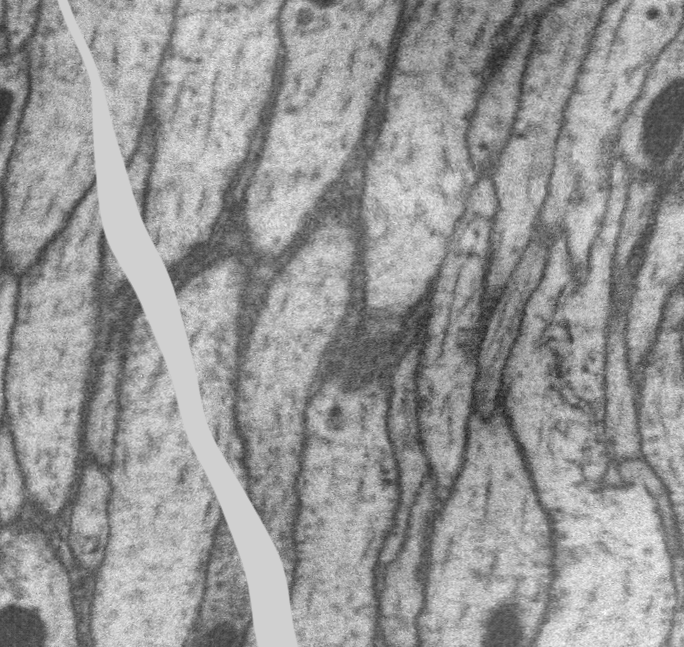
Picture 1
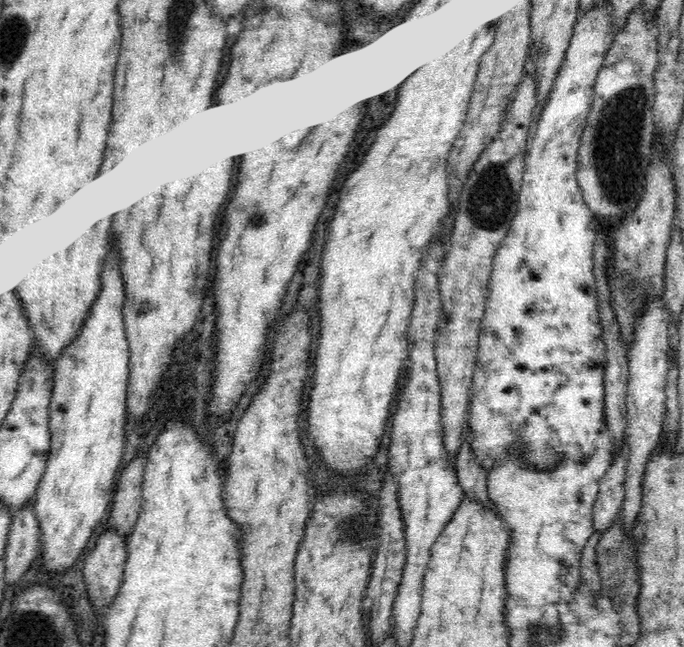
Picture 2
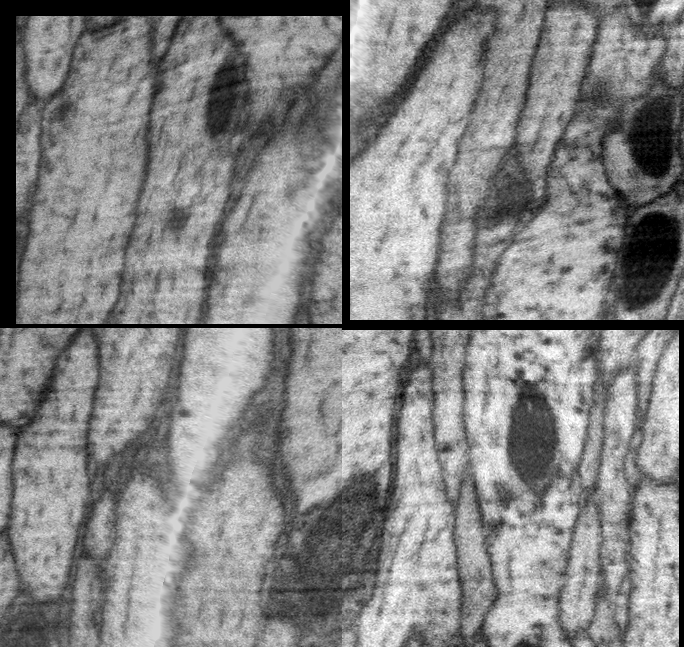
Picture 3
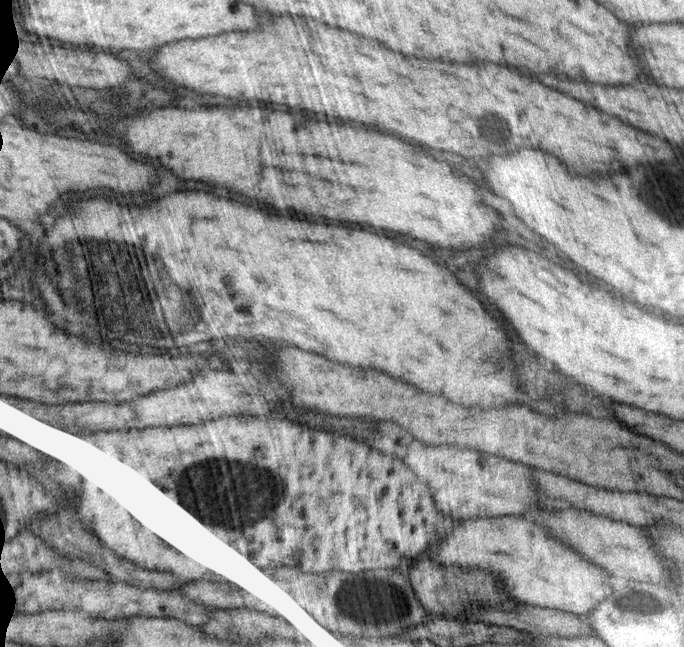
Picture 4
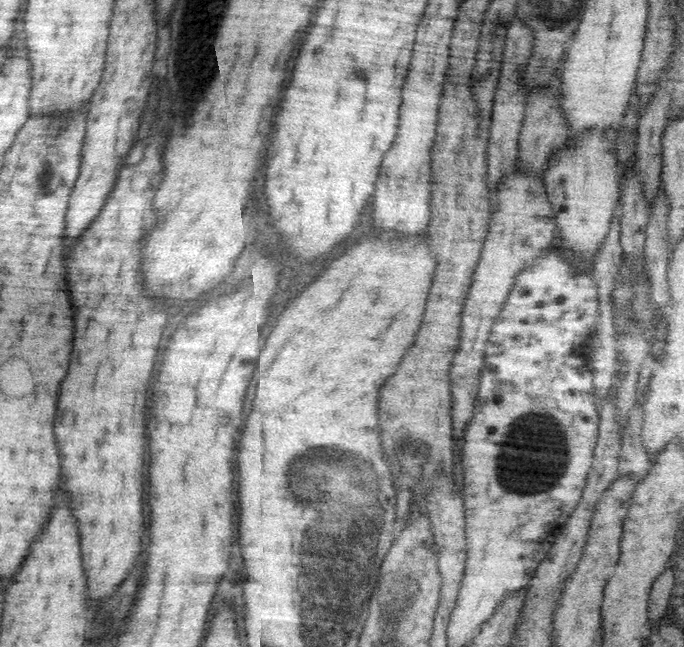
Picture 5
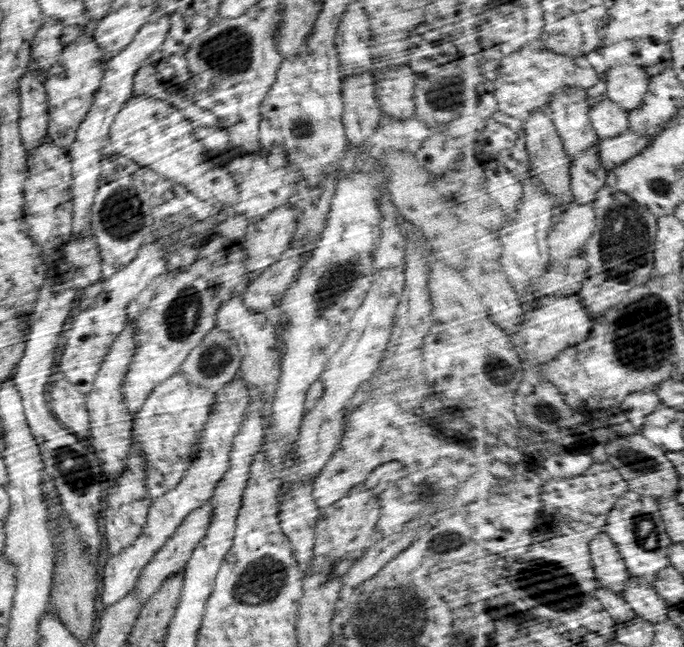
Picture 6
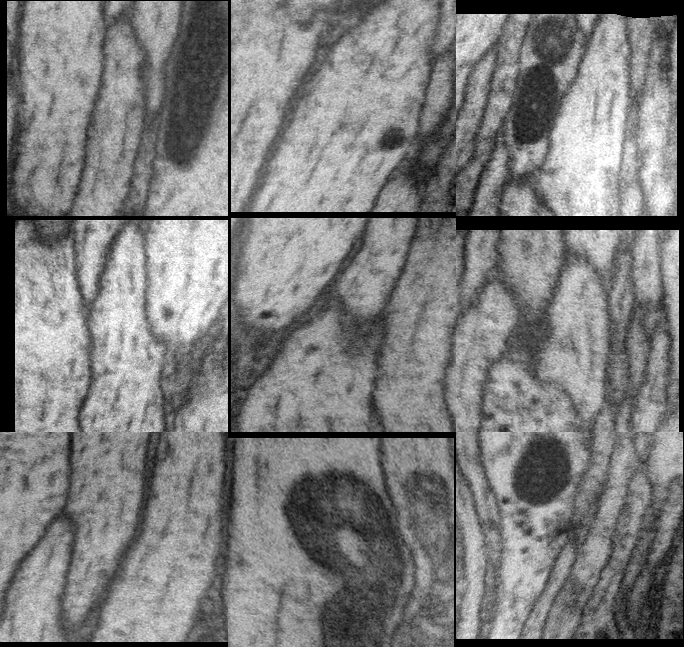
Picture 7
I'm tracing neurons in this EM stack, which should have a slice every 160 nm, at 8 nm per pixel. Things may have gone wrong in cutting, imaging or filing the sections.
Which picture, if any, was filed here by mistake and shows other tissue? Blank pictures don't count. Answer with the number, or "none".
6

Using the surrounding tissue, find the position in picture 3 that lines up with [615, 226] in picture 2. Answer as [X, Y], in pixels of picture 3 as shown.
[647, 191]

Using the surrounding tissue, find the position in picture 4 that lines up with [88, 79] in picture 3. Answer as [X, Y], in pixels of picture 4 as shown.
[633, 40]

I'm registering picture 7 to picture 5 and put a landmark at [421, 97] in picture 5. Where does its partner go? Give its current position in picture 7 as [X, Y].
[435, 116]

